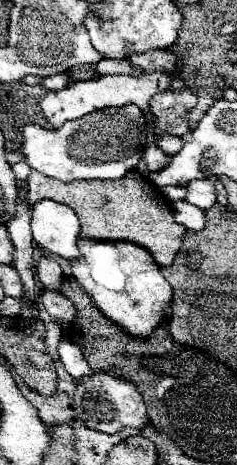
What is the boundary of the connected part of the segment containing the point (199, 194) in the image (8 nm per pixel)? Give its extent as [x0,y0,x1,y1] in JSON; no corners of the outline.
[187,179,217,211]

